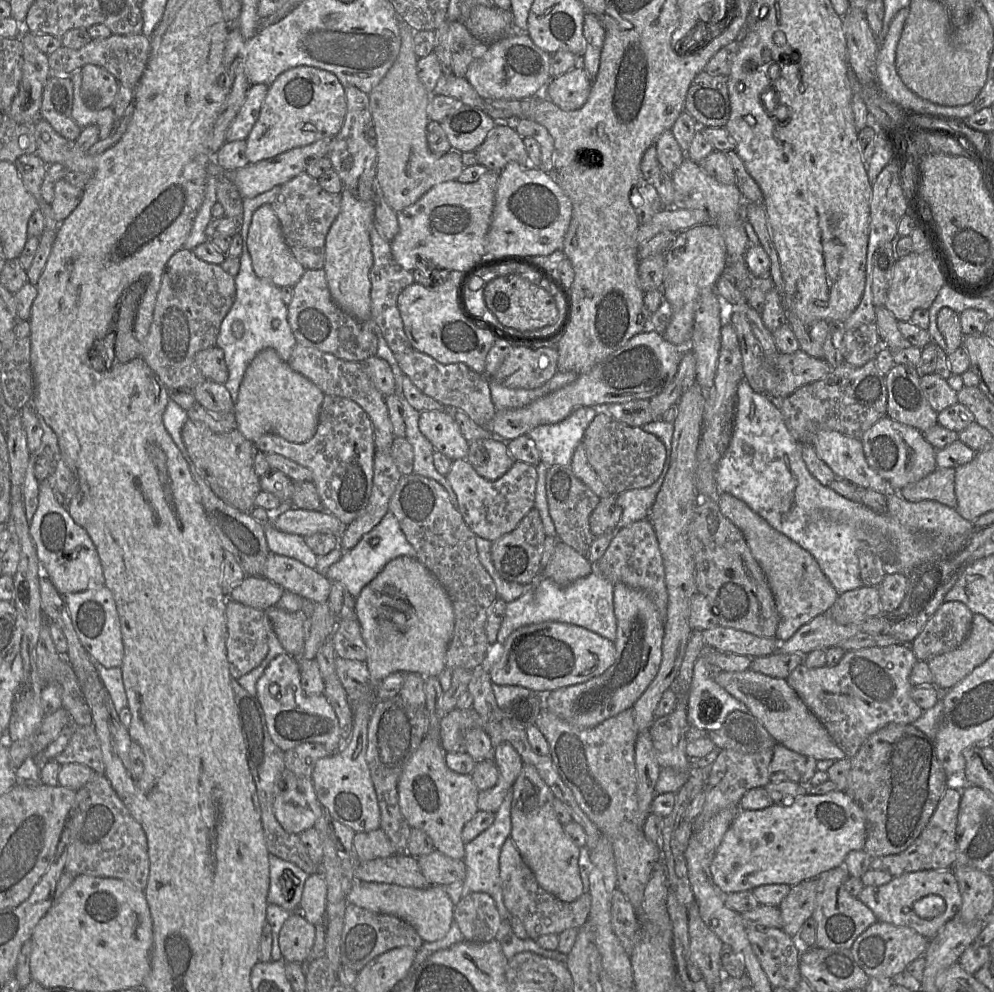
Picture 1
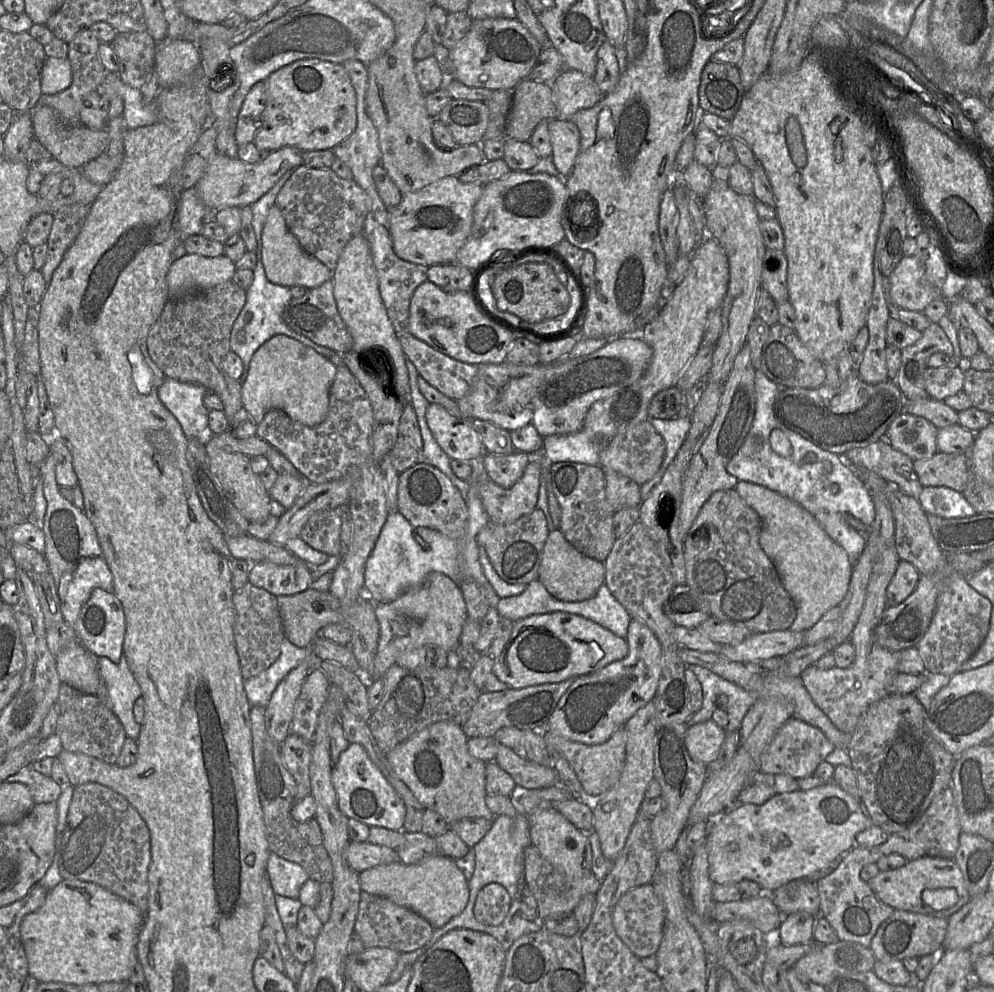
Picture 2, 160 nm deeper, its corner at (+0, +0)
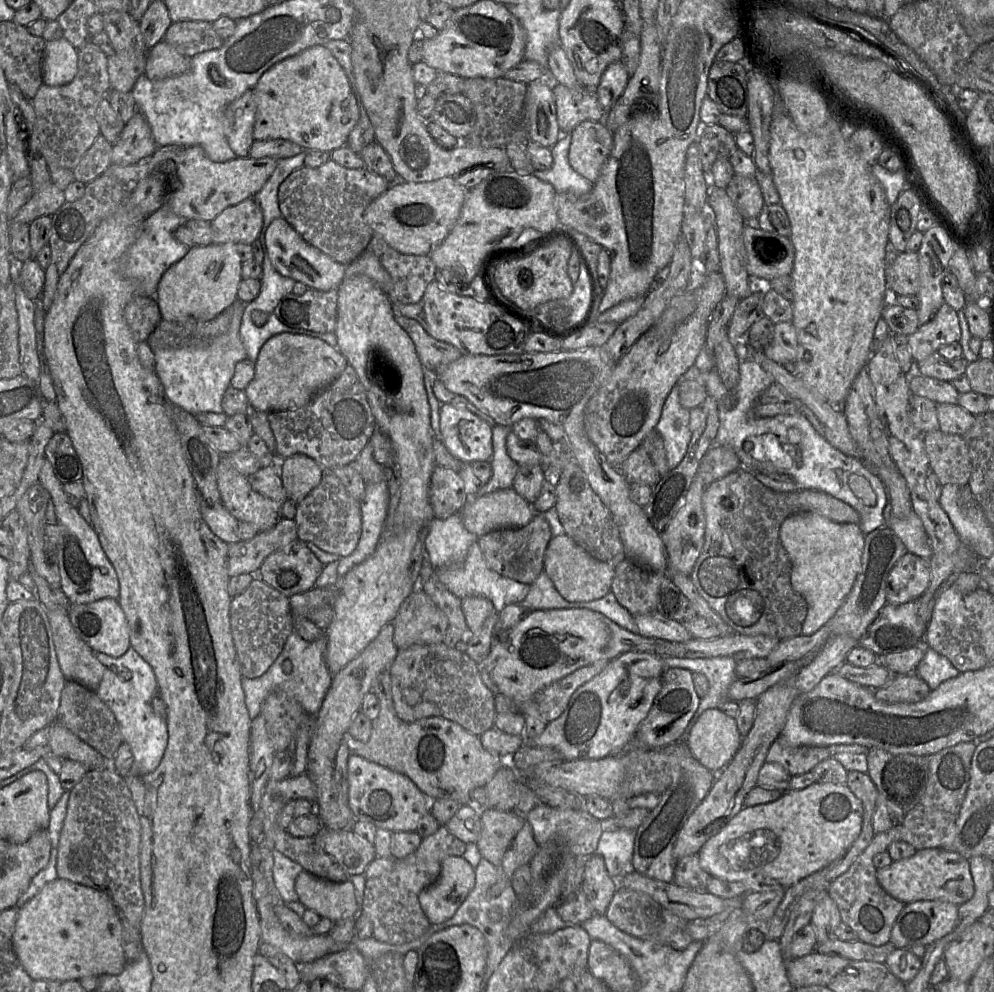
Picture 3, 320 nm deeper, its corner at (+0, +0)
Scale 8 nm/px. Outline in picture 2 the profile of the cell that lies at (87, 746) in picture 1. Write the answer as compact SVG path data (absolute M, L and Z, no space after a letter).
M62 683L58 706L56 733L61 739L63 750L82 753L109 764L116 764L127 736L122 723L108 703L97 695L82 693Z

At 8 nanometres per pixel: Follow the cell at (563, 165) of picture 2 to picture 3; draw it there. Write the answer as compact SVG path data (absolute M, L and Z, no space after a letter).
M583 121L571 132L568 161L575 172L594 183L612 146L613 133L600 121Z

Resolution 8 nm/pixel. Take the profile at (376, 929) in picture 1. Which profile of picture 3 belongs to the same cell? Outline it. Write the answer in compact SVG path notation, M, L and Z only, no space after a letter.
M445 826L423 838L421 845L411 855L397 859L391 870L366 881L361 911L371 921L373 937L380 942L400 945L423 935L431 926L423 912L418 896L435 883L441 873L442 861L449 856L462 856L467 844L455 837Z

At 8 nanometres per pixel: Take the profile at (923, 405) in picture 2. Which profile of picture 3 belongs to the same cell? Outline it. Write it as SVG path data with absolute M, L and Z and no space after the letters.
M914 371L909 379L912 395L921 396L939 404L957 404L959 393L951 382L922 376Z

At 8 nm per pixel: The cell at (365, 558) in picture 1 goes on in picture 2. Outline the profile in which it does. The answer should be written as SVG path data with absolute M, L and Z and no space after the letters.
M476 460L470 463L473 465L473 471L470 476L470 480L466 481L470 485L470 490L466 499L468 509L468 524L465 536L462 539L455 540L427 527L413 527L399 512L390 512L381 529L374 549L365 564L364 590L362 589L361 593L362 599L372 601L373 603L385 603L393 601L407 589L421 585L430 572L440 572L448 576L456 584L457 582L461 581L474 580L487 598L490 604L490 609L493 607L497 608L497 603L501 598L497 596L495 590L482 570L478 558L479 546L477 543L478 534L489 523L489 517L482 505L479 495L479 485L484 480L490 479L486 474L482 460Z

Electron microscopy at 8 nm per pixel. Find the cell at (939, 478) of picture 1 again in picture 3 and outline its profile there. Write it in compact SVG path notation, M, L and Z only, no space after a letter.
M940 430L923 434L924 448L933 472L942 486L966 486L971 475L971 463L963 436Z

